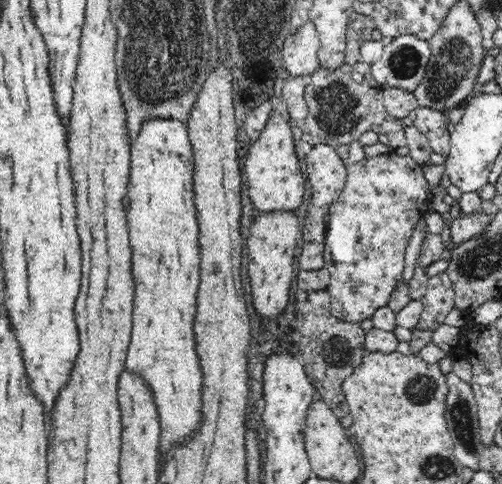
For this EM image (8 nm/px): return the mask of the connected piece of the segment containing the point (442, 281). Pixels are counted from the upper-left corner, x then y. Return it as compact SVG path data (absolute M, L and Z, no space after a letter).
M440 272L429 278L421 301L423 310L414 330L436 329L444 324L444 318L455 308L455 292L448 273Z

